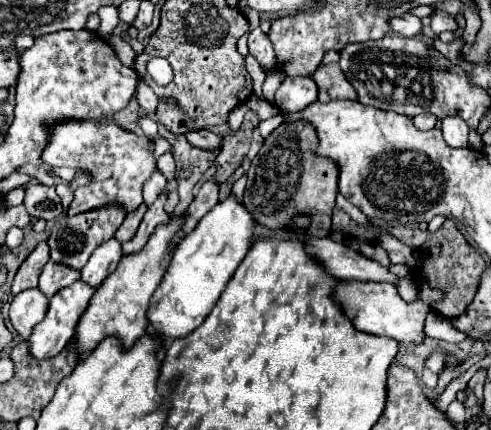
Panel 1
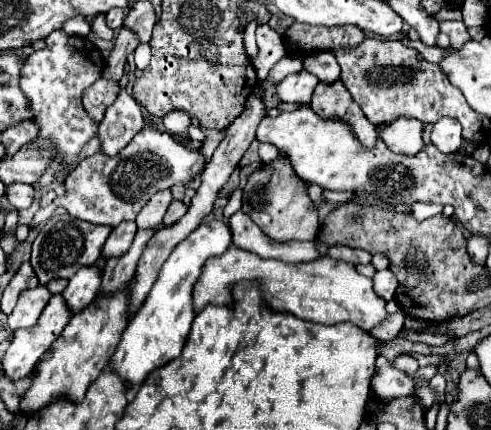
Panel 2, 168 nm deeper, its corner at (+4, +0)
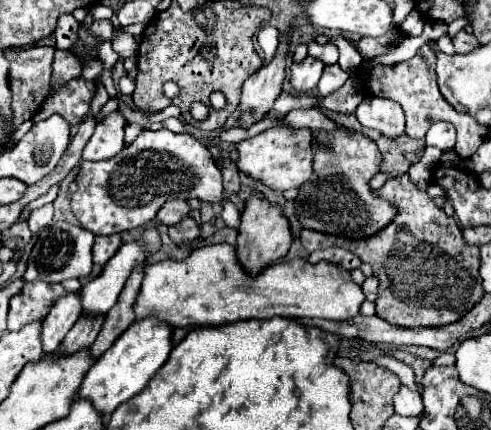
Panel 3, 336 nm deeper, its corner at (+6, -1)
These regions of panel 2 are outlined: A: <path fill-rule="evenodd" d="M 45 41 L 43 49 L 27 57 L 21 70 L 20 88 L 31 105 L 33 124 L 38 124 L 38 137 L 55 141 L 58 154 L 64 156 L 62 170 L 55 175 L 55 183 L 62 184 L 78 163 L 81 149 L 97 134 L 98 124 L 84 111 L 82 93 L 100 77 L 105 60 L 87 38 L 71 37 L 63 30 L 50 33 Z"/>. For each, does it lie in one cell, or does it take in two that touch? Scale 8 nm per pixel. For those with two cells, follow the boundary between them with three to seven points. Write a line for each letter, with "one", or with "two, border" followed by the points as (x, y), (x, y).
A: one

